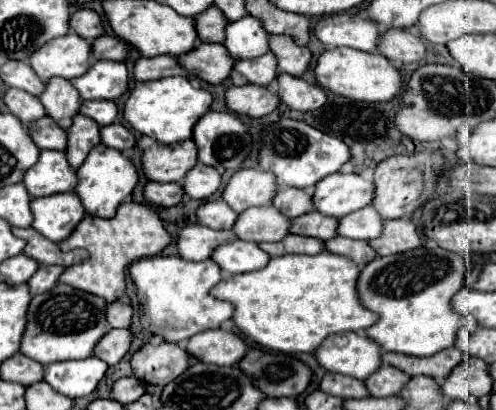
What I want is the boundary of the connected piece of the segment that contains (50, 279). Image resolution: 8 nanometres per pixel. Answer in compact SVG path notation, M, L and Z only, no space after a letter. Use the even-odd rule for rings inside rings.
M41 265L41 267L35 271L35 275L27 281L27 285L29 285L29 289L31 289L31 295L45 293L45 291L49 291L51 287L55 287L59 275L63 273L63 269L65 269L65 267L59 267L59 265L51 265L51 267Z

